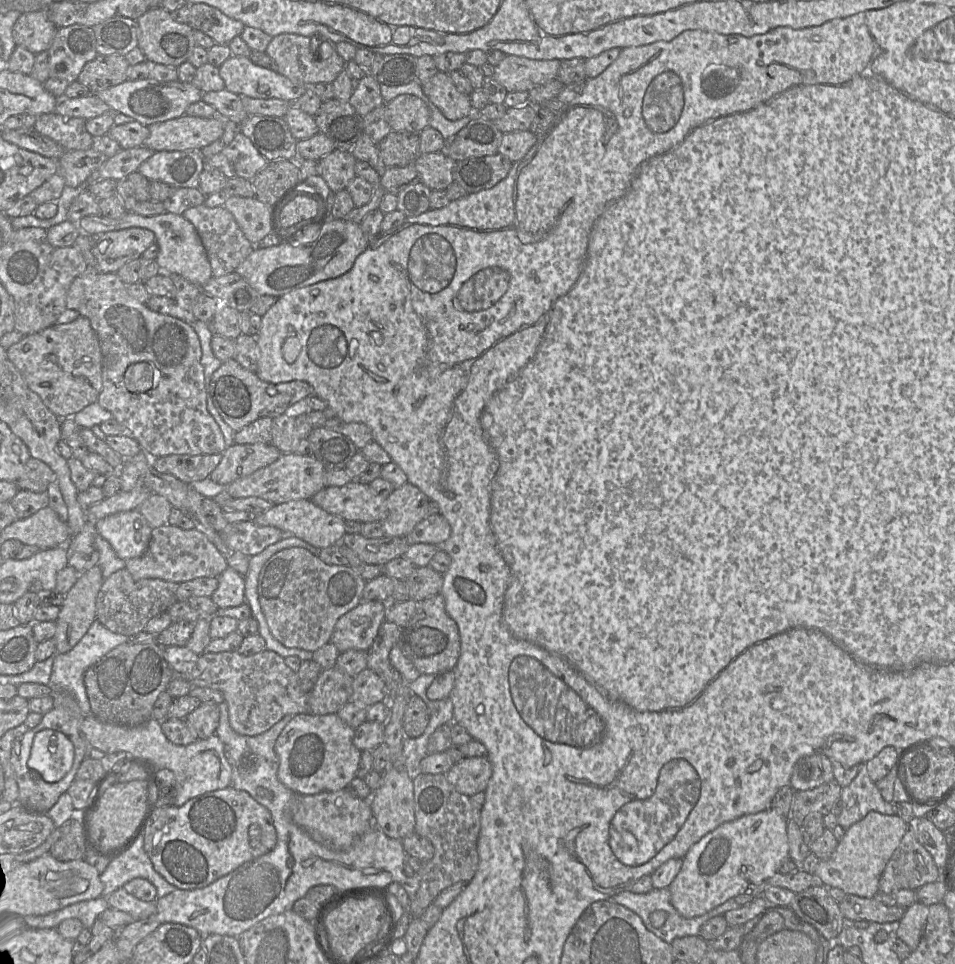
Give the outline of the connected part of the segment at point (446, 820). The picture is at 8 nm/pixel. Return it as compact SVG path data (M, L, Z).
M420 772L413 779L415 833L429 839L434 846L434 856L423 863L417 872L419 889L410 900L407 914L420 918L440 892L455 883L468 883L474 877L478 865L478 837L481 828L481 809L474 806L468 795L458 792L445 774Z

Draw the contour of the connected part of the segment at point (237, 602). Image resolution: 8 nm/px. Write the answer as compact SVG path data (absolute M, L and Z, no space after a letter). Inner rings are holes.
M228 567L218 577L218 587L211 596L218 608L237 607L245 603L245 577Z

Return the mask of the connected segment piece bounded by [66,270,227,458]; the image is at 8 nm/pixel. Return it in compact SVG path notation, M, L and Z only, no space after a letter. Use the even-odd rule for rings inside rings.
M88 270L74 279L67 293L66 305L89 319L99 340L102 390L97 402L138 442L144 453L150 458L158 458L168 455L214 455L225 451L227 446L220 427L207 410L201 344L191 323L150 310L130 295L127 285L116 273L98 270ZM137 362L146 362L159 371L159 382L155 388L143 393L127 390L125 371Z

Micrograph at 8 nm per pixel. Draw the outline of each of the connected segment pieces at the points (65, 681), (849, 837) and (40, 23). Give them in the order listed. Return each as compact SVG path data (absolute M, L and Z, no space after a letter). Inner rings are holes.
M95 619L77 645L66 653L56 653L54 655L52 673L47 686L52 690L52 693L60 691L73 693L82 713L85 716L94 716L84 684L84 673L110 650L126 642L128 642L127 636L109 631Z
M869 812L845 831L844 837L828 860L820 860L815 879L826 887L842 889L847 895L873 898L879 892L879 881L893 852L903 838L908 823L900 816Z
M44 9L21 14L13 27L13 39L35 55L49 50L57 27L48 18Z

